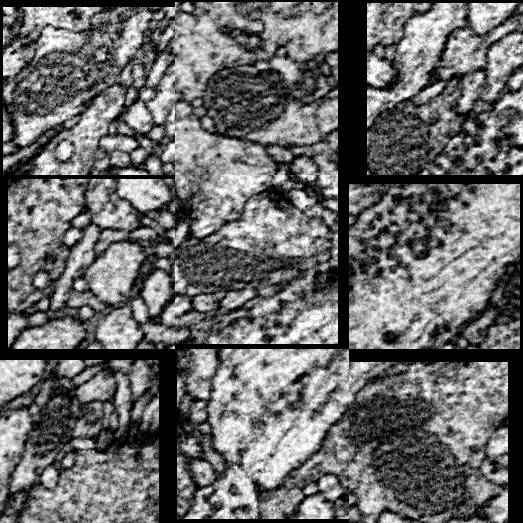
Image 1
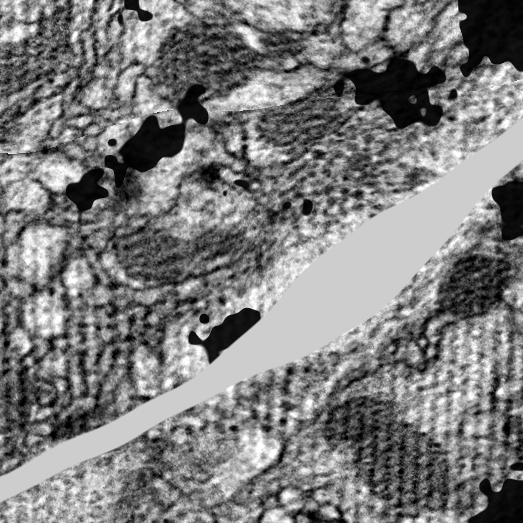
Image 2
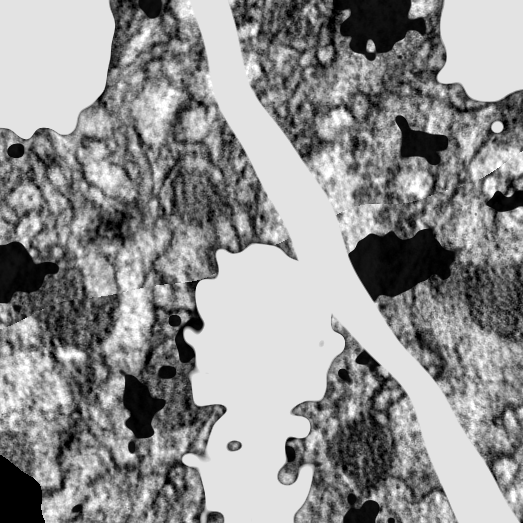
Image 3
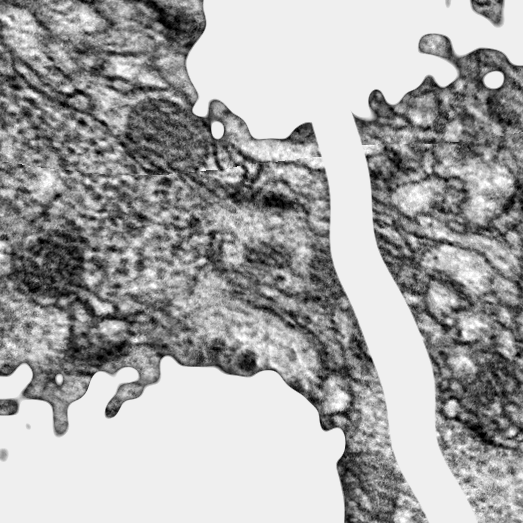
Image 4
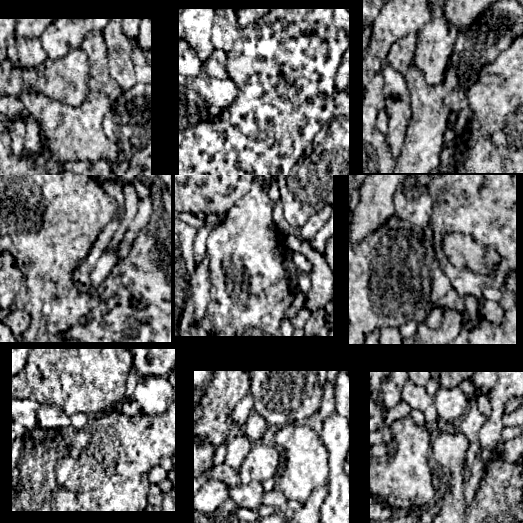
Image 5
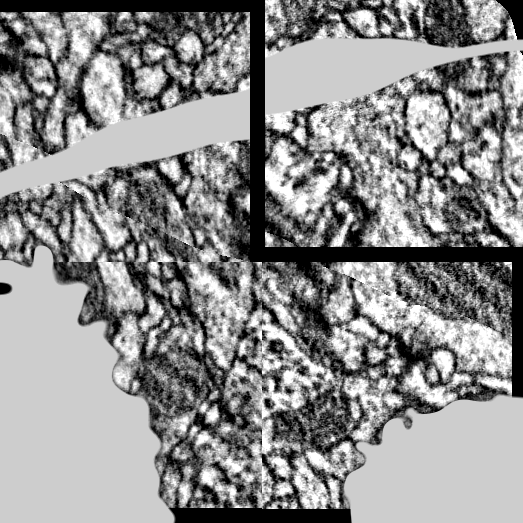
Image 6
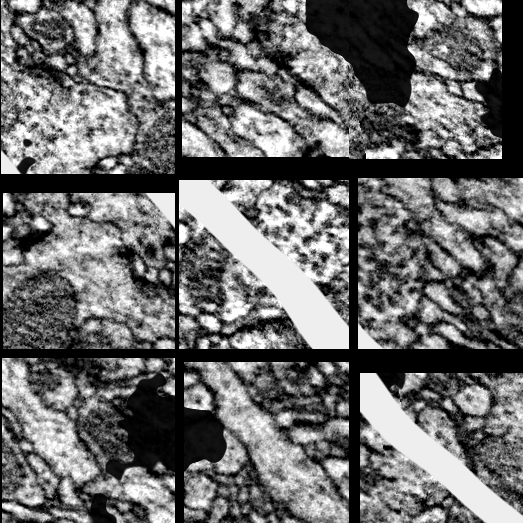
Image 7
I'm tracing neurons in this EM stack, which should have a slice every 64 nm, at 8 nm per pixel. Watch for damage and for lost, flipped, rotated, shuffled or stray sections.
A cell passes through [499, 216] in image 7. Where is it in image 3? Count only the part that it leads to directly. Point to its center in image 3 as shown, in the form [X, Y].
[117, 430]

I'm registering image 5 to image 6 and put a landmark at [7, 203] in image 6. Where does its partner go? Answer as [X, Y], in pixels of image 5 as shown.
[446, 423]

